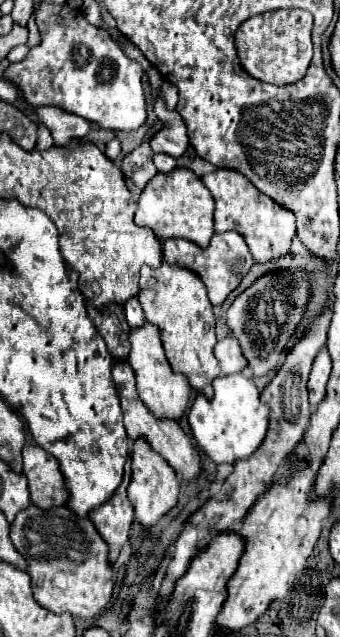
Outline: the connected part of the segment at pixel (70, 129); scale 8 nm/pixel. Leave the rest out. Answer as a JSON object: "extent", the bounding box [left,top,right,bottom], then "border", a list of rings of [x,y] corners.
{"extent":[29,107,89,145],"border":[[[29,107],[41,123],[45,123],[57,145],[65,145],[73,137],[83,139],[89,133],[89,121],[77,115],[71,115],[59,107]]]}

